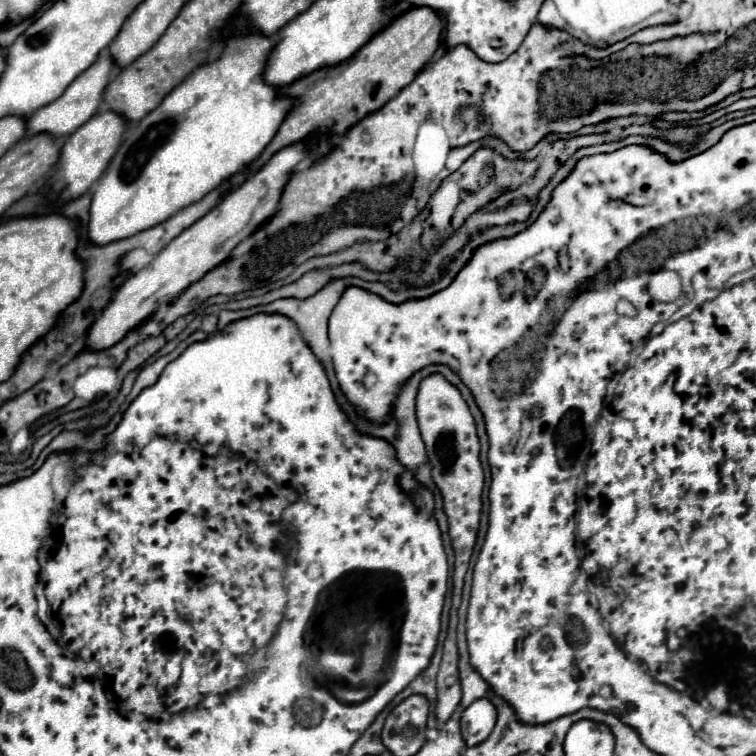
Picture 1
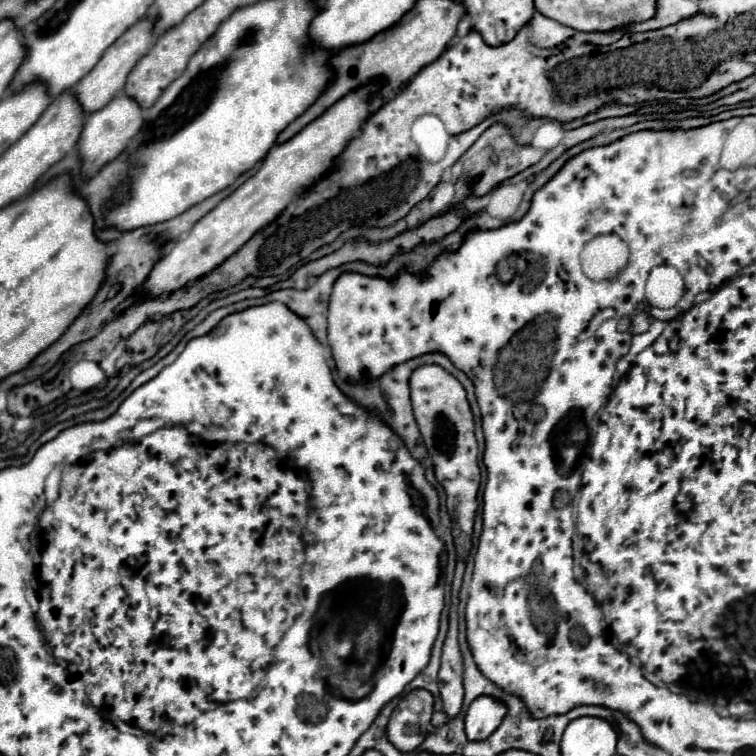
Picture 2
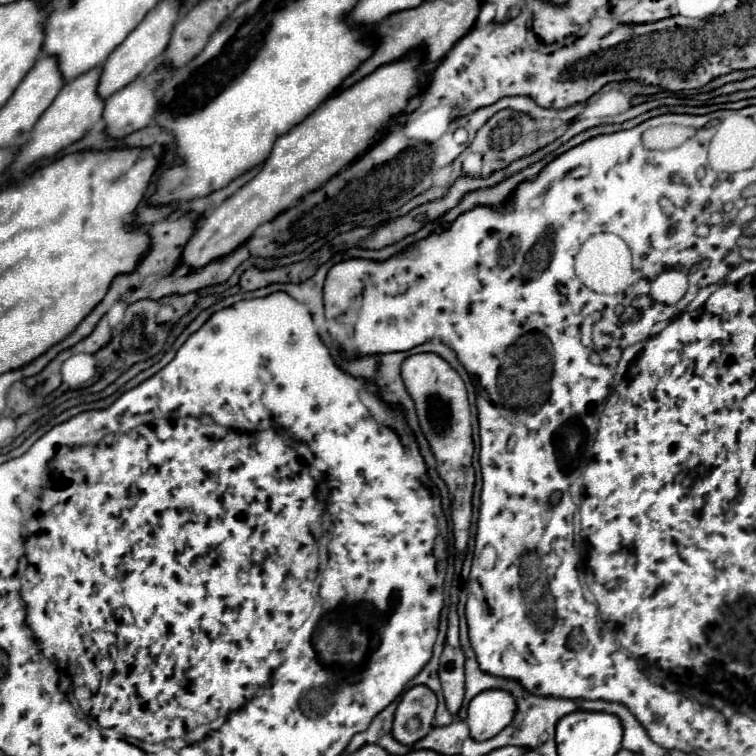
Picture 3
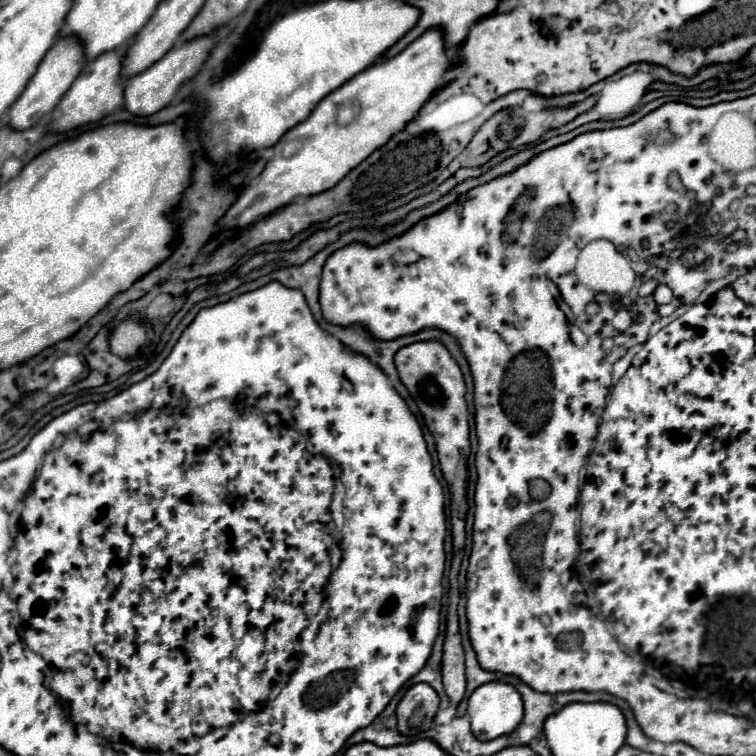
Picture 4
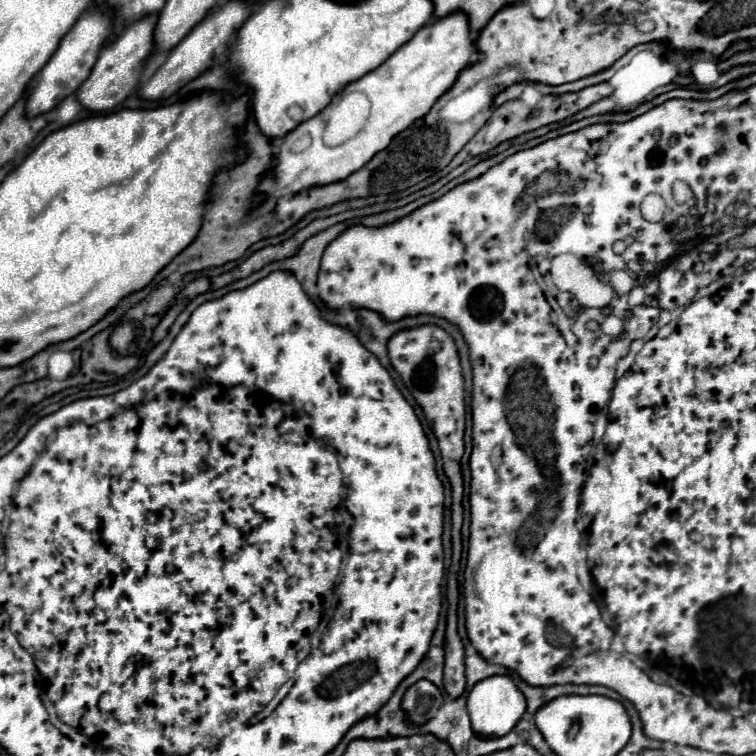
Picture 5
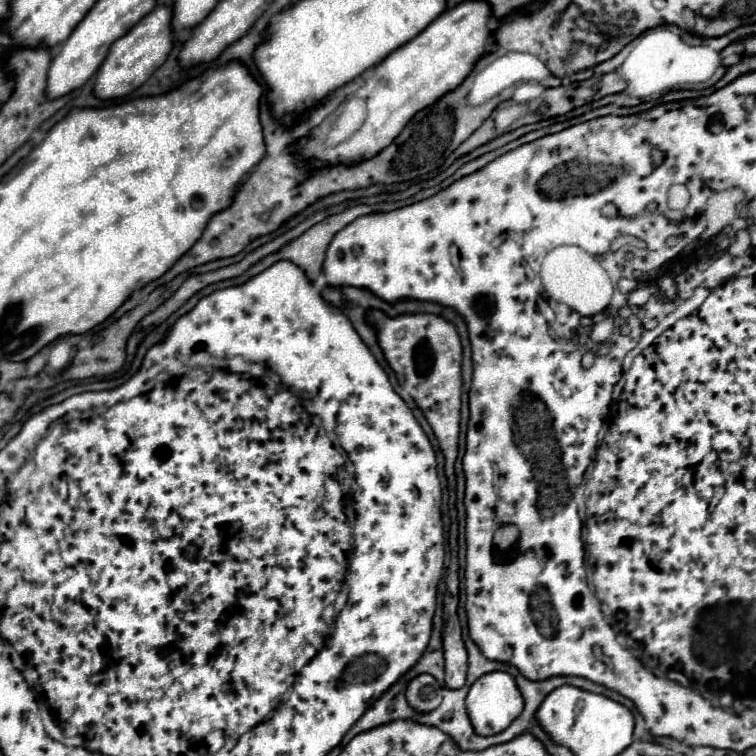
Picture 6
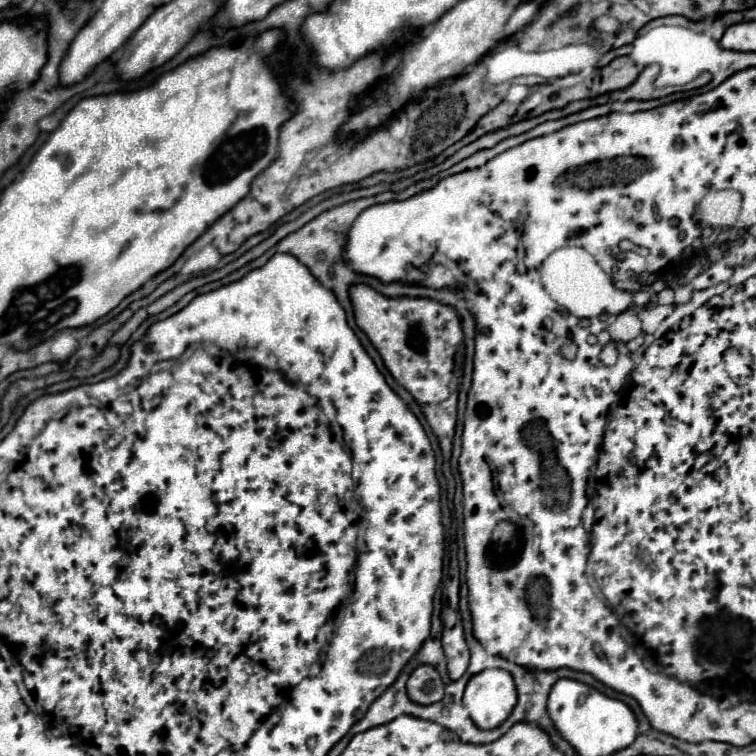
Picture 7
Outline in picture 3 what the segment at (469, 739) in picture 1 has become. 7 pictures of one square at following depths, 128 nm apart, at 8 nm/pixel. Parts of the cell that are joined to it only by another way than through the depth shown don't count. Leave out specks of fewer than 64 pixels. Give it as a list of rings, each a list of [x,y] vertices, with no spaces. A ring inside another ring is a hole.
[[[488,690],[480,692],[472,698],[468,706],[468,726],[470,736],[474,740],[490,740],[508,724],[512,724],[512,716],[516,714],[516,700],[512,700],[510,692],[504,690]]]

